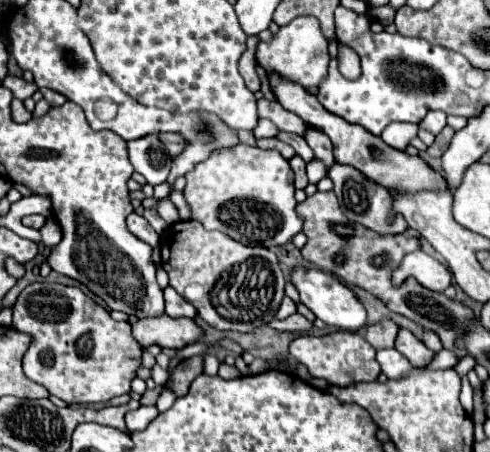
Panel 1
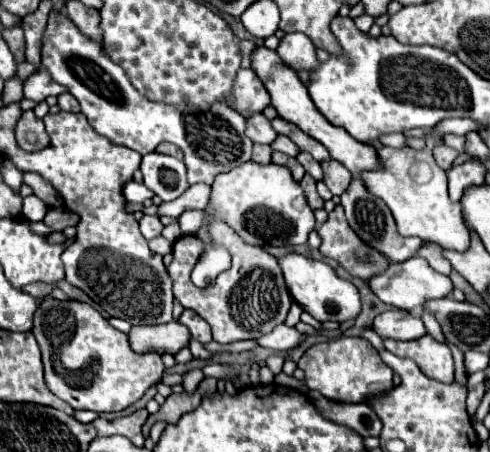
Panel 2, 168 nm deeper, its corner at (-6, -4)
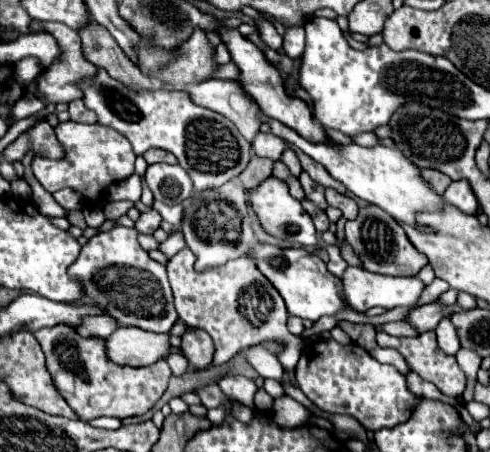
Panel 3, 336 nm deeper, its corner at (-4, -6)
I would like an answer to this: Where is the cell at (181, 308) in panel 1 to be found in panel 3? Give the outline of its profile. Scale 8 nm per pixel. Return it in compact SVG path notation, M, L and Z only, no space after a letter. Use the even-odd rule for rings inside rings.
M198 328L186 330L182 336L182 352L196 370L208 368L214 354L214 346L208 332L198 330Z

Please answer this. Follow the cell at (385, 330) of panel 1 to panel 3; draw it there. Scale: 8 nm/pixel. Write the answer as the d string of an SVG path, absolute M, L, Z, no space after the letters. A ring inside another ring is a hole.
M426 304L426 306L418 306L412 308L406 316L406 322L412 324L420 334L422 332L430 332L436 328L436 324L440 322L440 318L450 316L450 312L454 312L454 306L440 306L440 304Z

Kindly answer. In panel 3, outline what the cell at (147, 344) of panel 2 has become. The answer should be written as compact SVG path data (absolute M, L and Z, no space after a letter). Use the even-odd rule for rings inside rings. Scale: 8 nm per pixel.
M120 326L106 338L110 360L122 366L148 366L170 352L170 334L156 334L134 326Z

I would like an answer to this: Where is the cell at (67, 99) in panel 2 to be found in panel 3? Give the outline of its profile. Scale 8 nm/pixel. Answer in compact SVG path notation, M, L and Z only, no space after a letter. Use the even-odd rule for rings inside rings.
M72 100L68 104L68 114L70 114L70 120L74 120L74 122L84 122L84 124L94 124L96 122L94 112L86 110L82 100Z

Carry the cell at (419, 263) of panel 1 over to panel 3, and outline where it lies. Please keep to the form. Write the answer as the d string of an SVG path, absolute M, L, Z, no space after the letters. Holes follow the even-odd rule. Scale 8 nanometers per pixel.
M354 266L346 268L346 272L342 274L342 282L344 282L346 302L356 312L366 312L372 306L382 306L386 310L398 306L416 306L426 288L426 284L418 276L382 276Z

